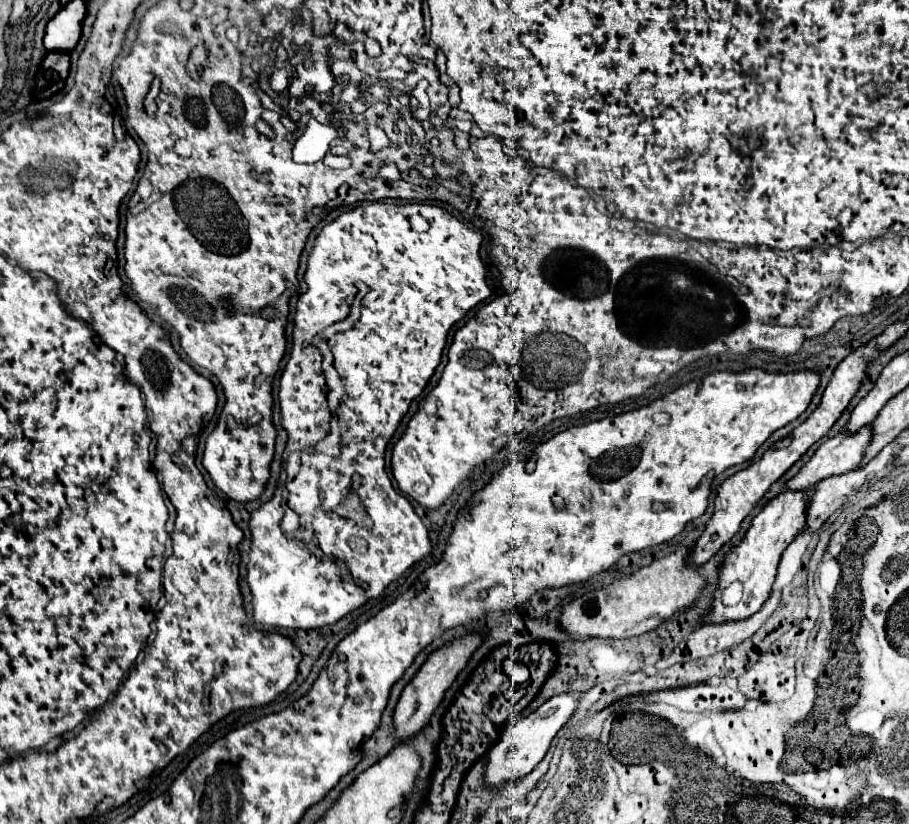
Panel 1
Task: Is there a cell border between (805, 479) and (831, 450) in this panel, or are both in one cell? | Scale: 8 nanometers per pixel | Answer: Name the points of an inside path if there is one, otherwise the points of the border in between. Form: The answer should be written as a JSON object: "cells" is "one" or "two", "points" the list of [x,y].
{"cells":"one","points":[[822,469]]}

